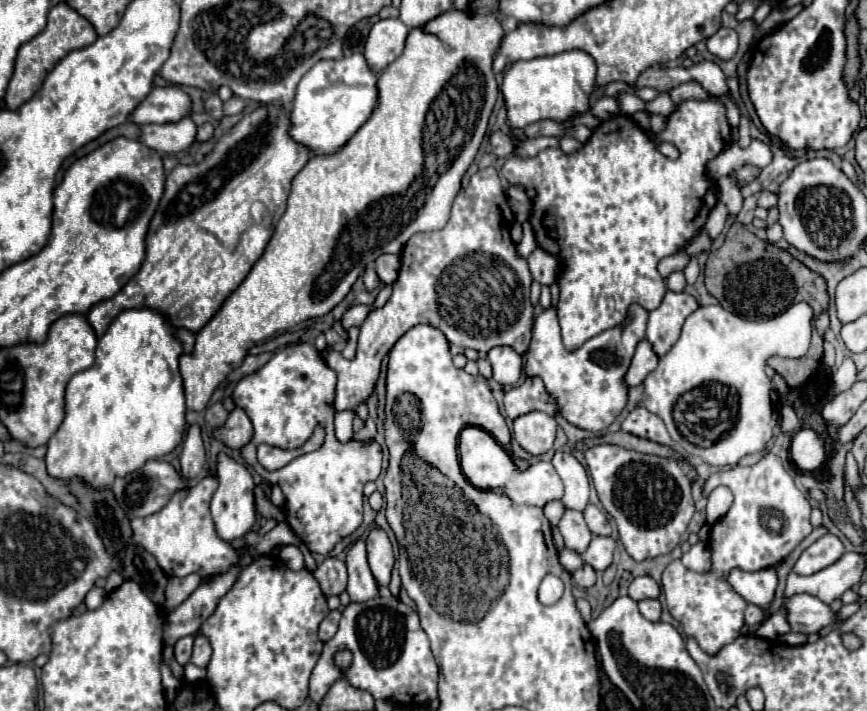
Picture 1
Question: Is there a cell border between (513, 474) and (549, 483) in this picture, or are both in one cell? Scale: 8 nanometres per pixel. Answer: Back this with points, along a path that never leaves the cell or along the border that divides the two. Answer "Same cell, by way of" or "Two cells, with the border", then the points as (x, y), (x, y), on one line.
Same cell, by way of (531, 478)

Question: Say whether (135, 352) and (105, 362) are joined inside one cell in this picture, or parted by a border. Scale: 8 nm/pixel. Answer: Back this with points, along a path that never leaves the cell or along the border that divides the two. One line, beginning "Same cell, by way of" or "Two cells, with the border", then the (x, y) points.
Same cell, by way of (120, 351)

